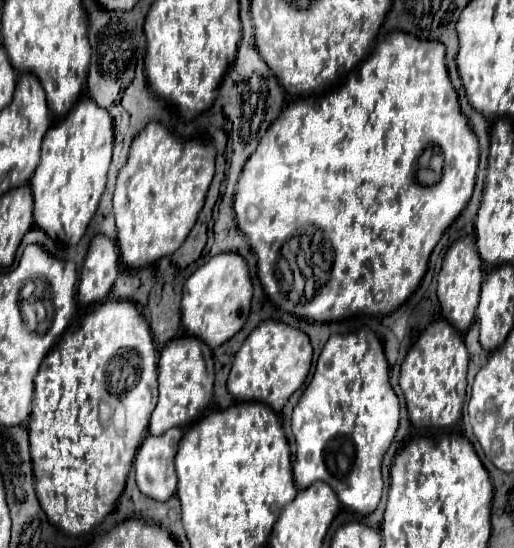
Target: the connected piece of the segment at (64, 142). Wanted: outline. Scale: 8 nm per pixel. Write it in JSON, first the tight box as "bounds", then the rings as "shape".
{"bounds":[30,96,114,244],"shape":[[[90,96],[82,98],[68,116],[48,128],[42,140],[42,160],[30,180],[34,196],[34,224],[38,228],[66,244],[76,244],[84,236],[106,186],[112,144],[114,124],[110,114],[94,104]]]}

